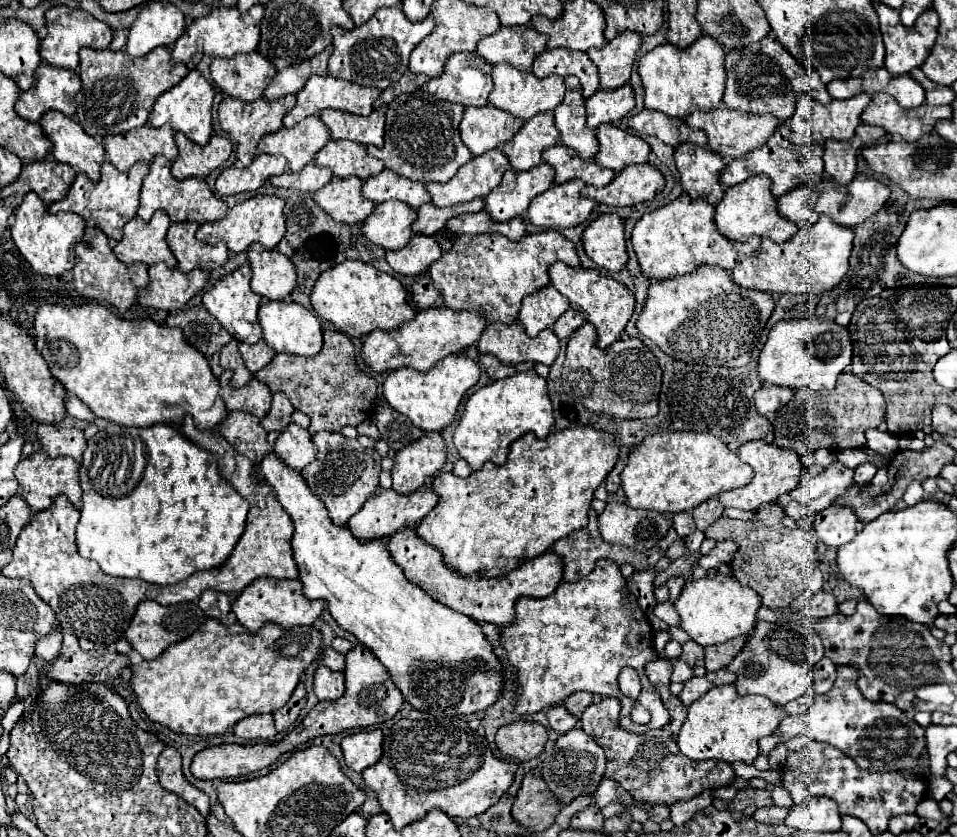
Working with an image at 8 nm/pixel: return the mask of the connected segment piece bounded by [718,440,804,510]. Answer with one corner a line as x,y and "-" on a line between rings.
754,440
754,442
746,442
740,446
740,460
748,462
754,468
754,480
750,484
746,484
744,488
738,490
730,490
718,496
718,500
724,504
724,508
740,508
740,510
758,510
760,504
766,502
776,502
776,498
780,494
792,492
798,486
800,474
802,474
802,460
800,456
790,450
790,448
778,448
772,444
766,444
762,440

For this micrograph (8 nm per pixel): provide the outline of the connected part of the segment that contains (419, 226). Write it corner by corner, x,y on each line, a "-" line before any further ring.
476,198
472,202
450,206
450,208
438,208
434,204
424,204
418,210
418,218
414,222
414,234
436,236
450,218
464,214
464,212
480,212
480,210
484,210
484,198

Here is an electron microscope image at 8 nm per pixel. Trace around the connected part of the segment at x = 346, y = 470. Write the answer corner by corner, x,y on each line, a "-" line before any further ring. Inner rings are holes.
318,432
312,440
318,446
318,456
300,474
308,482
310,490
324,502
332,522
336,526
344,526
378,488
380,464
372,458
372,454
368,454
366,448
358,444
358,440
348,440
340,432

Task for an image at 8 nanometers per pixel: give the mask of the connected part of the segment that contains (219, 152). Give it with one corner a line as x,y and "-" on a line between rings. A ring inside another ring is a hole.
178,132
176,144
178,144
178,158
172,162
172,176
178,180
206,178
232,154
232,142
216,134
210,138
206,146
198,146
190,142
182,132

